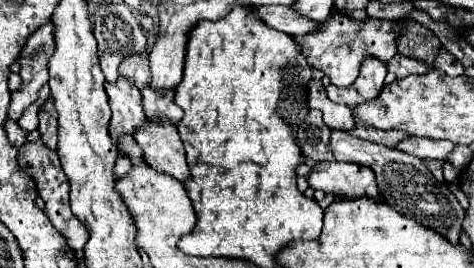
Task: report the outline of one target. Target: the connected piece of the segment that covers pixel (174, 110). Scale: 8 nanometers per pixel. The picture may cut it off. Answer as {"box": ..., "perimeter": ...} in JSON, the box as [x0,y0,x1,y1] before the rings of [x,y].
{"box":[142,87,184,125],"perimeter":[[[146,87],[142,91],[142,97],[144,97],[144,111],[146,111],[146,115],[150,115],[152,121],[166,117],[174,125],[178,125],[178,121],[184,115],[184,111],[174,103],[174,91],[158,93],[158,91],[152,91],[150,87]]]}

